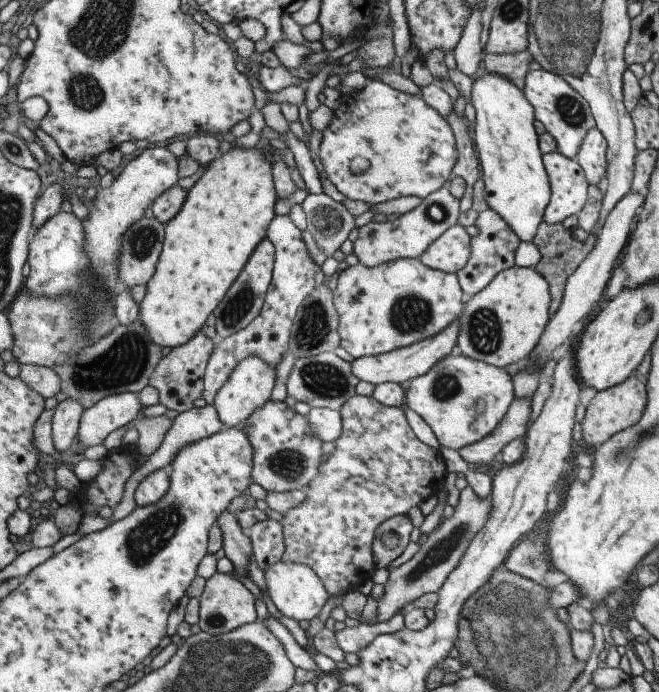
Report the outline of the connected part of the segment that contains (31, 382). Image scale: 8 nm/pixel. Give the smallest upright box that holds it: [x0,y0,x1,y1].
[20,364,60,399]

